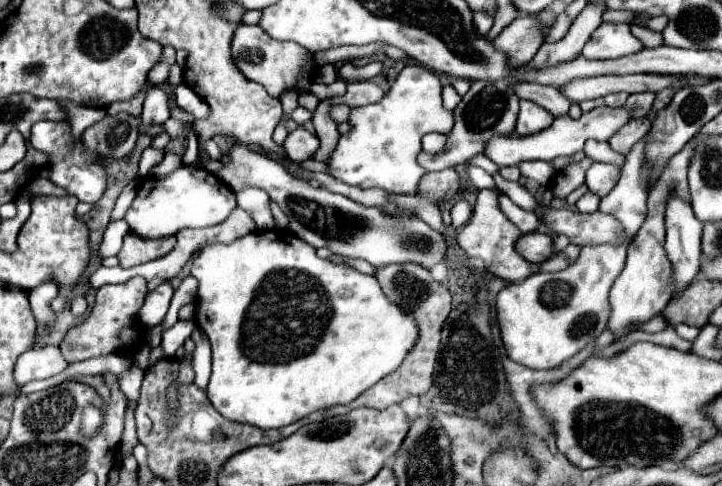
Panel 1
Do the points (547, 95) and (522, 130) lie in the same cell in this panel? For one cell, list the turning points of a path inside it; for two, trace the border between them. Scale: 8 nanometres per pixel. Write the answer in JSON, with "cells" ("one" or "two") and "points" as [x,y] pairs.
{"cells":"two","points":[[520,99],[530,100],[531,102],[538,104],[539,106],[541,106],[542,109],[545,109],[547,112],[550,112],[554,117]]}

